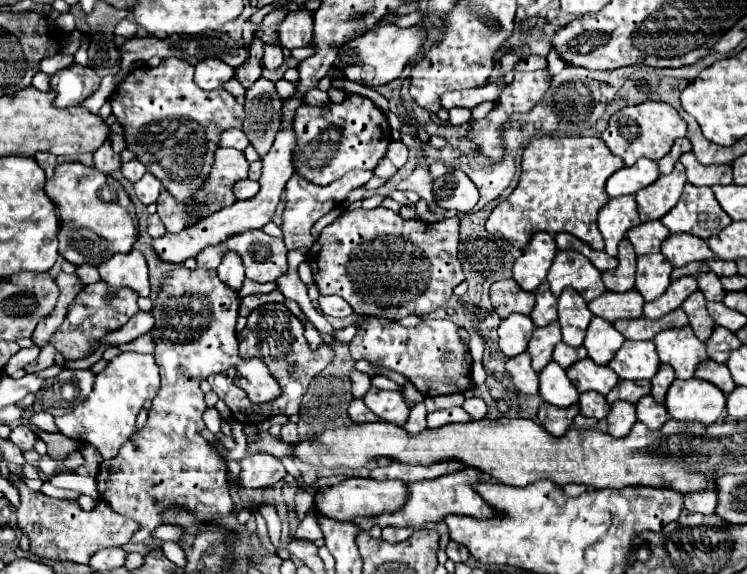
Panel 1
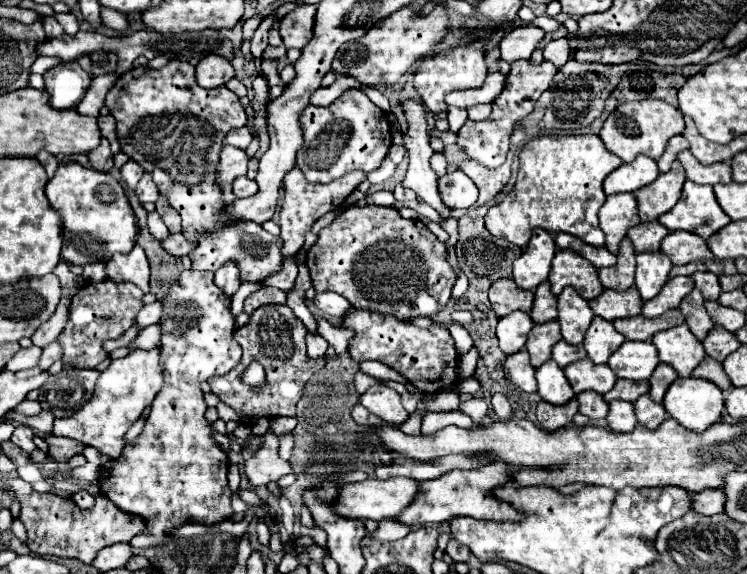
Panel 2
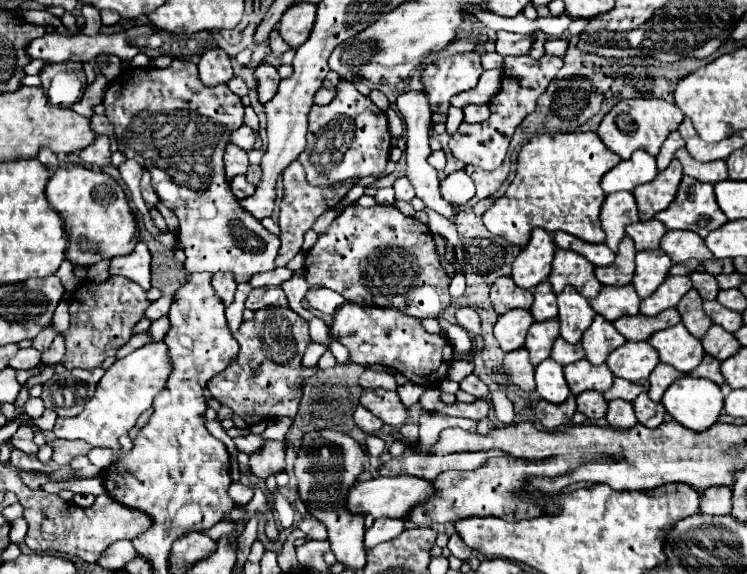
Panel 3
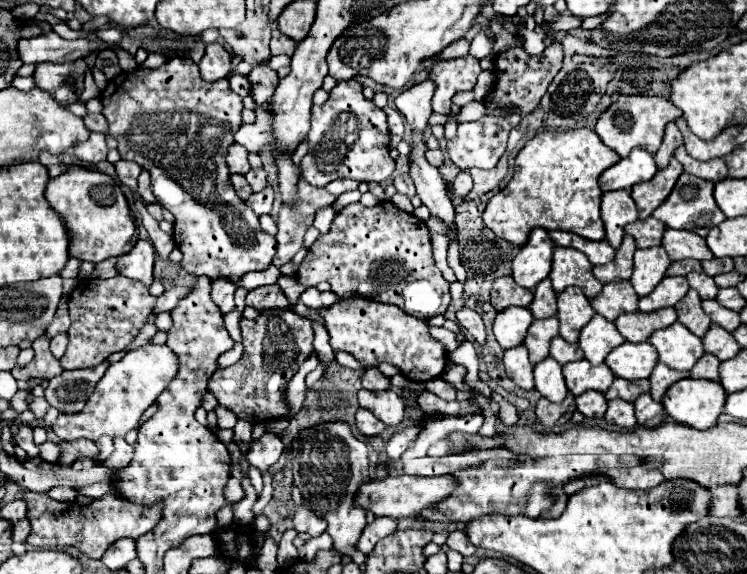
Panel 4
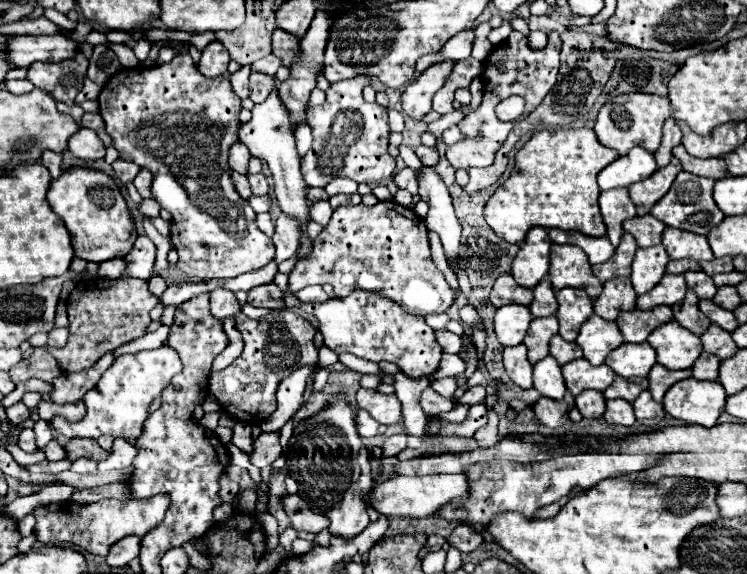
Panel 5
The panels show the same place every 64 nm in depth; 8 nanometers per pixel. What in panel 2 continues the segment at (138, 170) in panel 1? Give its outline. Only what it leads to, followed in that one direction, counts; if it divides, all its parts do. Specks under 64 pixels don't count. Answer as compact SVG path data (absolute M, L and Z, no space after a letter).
M128 160L128 162L120 168L120 172L122 172L122 178L124 178L124 182L128 184L128 188L130 188L130 190L136 190L136 184L140 182L140 178L142 178L142 174L144 174L144 168L142 168L140 164L136 164L134 160Z

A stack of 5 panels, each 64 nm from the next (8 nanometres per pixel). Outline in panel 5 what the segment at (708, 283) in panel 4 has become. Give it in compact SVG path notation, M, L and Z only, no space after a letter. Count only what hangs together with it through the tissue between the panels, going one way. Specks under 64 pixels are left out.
M686 272L684 278L686 278L688 288L694 290L694 292L698 294L700 300L704 300L704 298L712 300L712 298L714 298L714 294L716 294L716 286L714 286L712 278L710 278L706 272Z

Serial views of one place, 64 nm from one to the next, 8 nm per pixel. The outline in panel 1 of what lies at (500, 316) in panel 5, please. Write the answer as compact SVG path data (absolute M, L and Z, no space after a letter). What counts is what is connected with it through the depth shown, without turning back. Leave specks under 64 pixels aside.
M512 314L504 318L498 326L498 336L500 336L500 350L504 352L506 358L516 356L526 350L528 340L532 338L534 324L530 316L524 314Z

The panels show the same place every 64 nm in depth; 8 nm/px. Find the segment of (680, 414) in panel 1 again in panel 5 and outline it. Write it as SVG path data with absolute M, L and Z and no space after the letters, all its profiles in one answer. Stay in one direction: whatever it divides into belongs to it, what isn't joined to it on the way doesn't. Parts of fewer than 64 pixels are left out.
M686 378L676 382L666 392L662 406L672 418L710 428L716 426L724 402L726 392L720 382L700 382L696 378Z

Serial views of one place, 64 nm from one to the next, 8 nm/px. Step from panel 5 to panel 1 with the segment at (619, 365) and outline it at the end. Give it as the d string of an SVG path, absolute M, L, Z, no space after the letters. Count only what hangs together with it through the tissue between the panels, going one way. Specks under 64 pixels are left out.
M624 342L616 356L610 360L610 368L624 380L650 380L660 366L658 352L652 342Z

